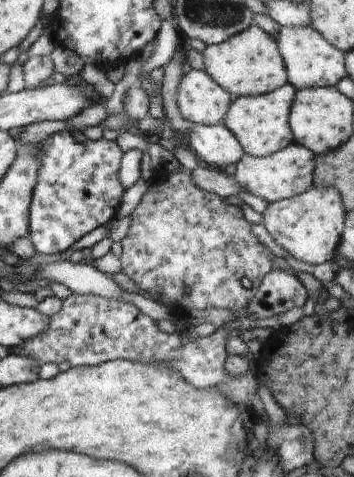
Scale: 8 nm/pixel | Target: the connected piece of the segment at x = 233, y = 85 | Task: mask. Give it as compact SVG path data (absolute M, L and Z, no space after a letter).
M254 24L220 44L206 45L202 54L203 69L233 98L263 95L287 83L277 39Z

